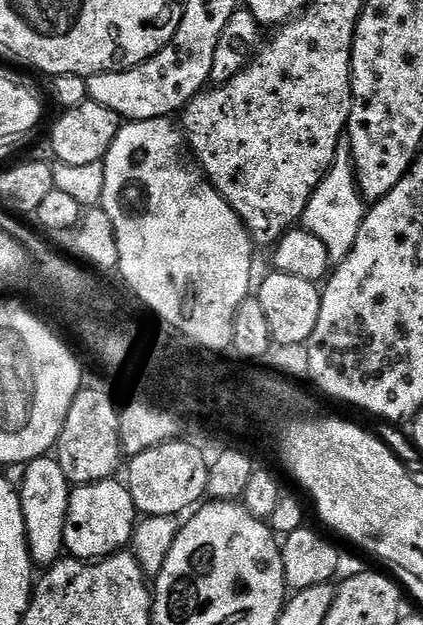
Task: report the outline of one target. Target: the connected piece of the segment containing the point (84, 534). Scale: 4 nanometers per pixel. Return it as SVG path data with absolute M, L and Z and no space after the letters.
M112 478L110 480L102 480L96 484L78 485L69 498L69 510L65 518L64 549L74 559L84 562L94 562L102 560L105 556L114 556L115 553L124 551L130 545L131 537L135 535L136 523L135 503L131 497L131 491L127 489L126 483L122 479Z

